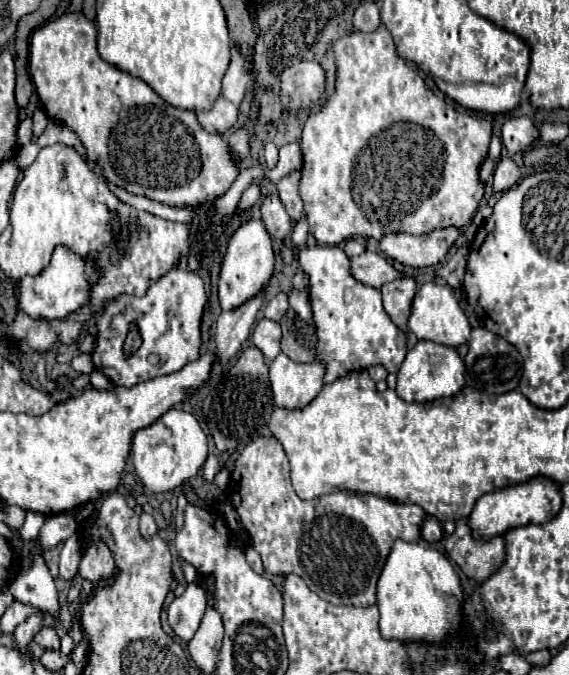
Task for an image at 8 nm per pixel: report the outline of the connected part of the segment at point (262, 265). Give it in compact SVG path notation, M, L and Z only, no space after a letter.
M250 219L248 223L240 225L240 229L232 235L232 239L228 243L228 251L224 255L222 269L220 269L218 297L220 297L222 311L236 309L236 307L244 305L244 301L250 301L252 297L262 293L272 277L274 263L276 263L276 255L272 249L272 239L270 239L264 223L260 219Z

